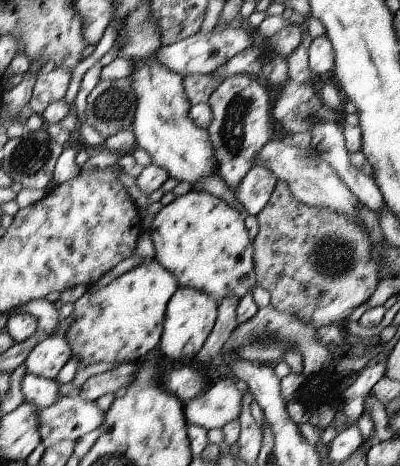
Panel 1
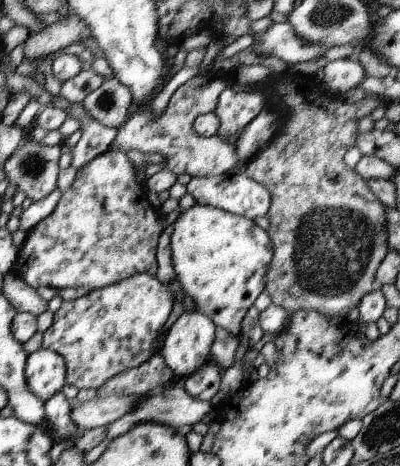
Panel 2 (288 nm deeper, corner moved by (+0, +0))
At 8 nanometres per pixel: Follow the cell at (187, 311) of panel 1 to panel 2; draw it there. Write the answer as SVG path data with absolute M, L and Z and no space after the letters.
M193 310L193 312L183 312L173 326L163 334L163 340L159 344L159 354L163 356L167 368L173 372L173 376L183 376L189 378L191 374L195 374L199 368L203 368L205 364L209 364L209 356L211 356L211 346L215 340L215 324L211 322L209 316Z

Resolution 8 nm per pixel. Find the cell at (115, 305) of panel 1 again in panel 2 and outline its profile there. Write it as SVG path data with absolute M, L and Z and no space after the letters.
M137 274L137 276L131 276L131 278L123 280L123 282L115 282L115 284L111 284L111 286L91 290L89 294L85 294L85 296L73 300L73 302L63 302L63 304L59 306L59 310L53 314L53 324L43 332L43 344L41 344L41 348L57 352L57 354L65 360L65 368L67 368L65 384L71 384L71 386L75 386L77 390L97 390L97 388L101 388L107 380L111 380L113 376L117 376L117 374L121 374L121 372L125 372L125 370L133 370L133 368L141 366L141 364L147 362L155 352L159 352L159 344L161 344L161 340L163 340L161 326L165 324L165 320L167 320L167 316L169 316L169 312L171 312L171 306L173 306L173 294L169 292L169 288L165 288L153 274Z

